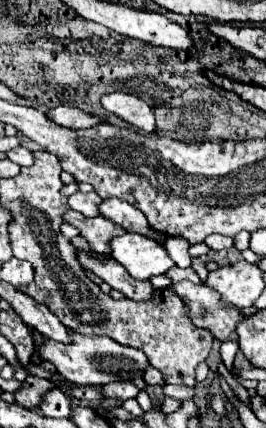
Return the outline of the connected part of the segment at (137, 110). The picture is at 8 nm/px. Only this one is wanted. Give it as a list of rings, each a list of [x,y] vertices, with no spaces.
[[[109,92],[101,98],[101,104],[107,112],[123,118],[125,122],[129,122],[131,126],[135,126],[139,132],[143,134],[151,134],[155,132],[155,118],[153,118],[153,110],[151,106],[127,92]]]

